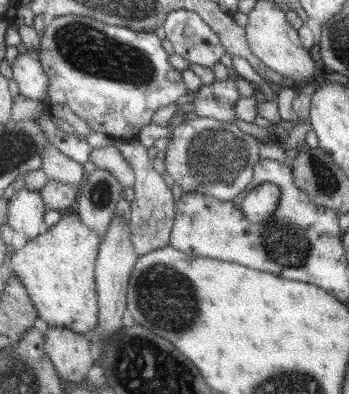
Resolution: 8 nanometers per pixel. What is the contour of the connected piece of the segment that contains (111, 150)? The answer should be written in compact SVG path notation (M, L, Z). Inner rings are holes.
M115 144L93 148L89 160L96 165L96 168L111 172L122 183L122 186L134 186L136 182L134 169Z

